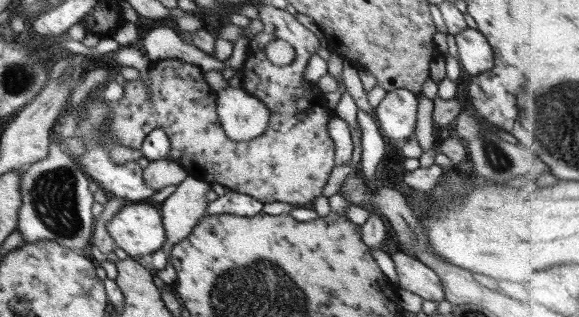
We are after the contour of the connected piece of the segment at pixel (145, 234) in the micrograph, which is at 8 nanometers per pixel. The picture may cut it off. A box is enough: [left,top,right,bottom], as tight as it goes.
[107,201,166,260]

